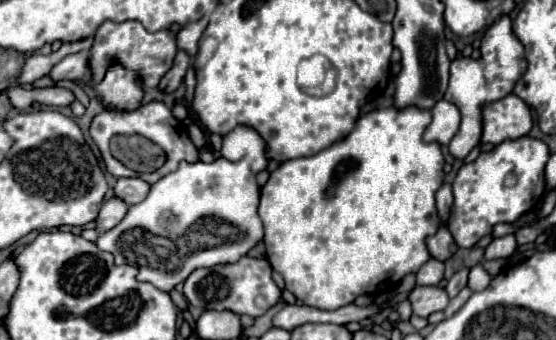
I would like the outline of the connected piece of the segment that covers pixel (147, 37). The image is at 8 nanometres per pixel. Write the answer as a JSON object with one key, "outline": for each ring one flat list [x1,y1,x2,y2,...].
{"outline":[[106,20,98,30,96,30,96,42,92,46,92,72,96,78,102,78,104,66,112,60,122,62,126,68,134,70,144,86,158,86,160,78,168,72,172,66,174,54,176,54,176,34,170,30,160,30,160,32,148,32,142,24,136,20,126,20,126,22,112,22]]}

